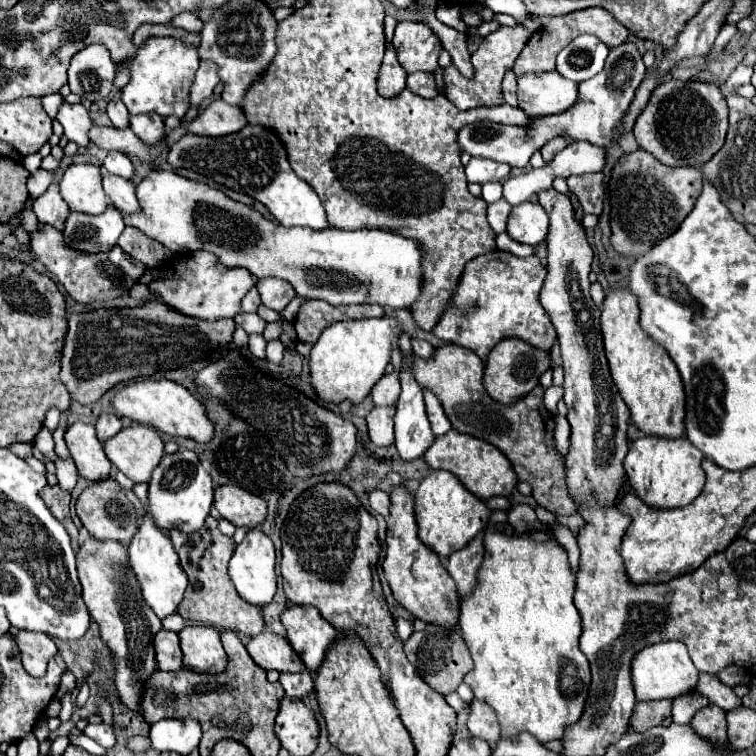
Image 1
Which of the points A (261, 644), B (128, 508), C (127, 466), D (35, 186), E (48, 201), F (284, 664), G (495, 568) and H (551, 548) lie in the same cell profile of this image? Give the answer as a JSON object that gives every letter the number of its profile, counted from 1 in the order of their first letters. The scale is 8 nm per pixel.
{"A":1,"B":2,"C":3,"D":4,"E":5,"F":1,"G":6,"H":6}

